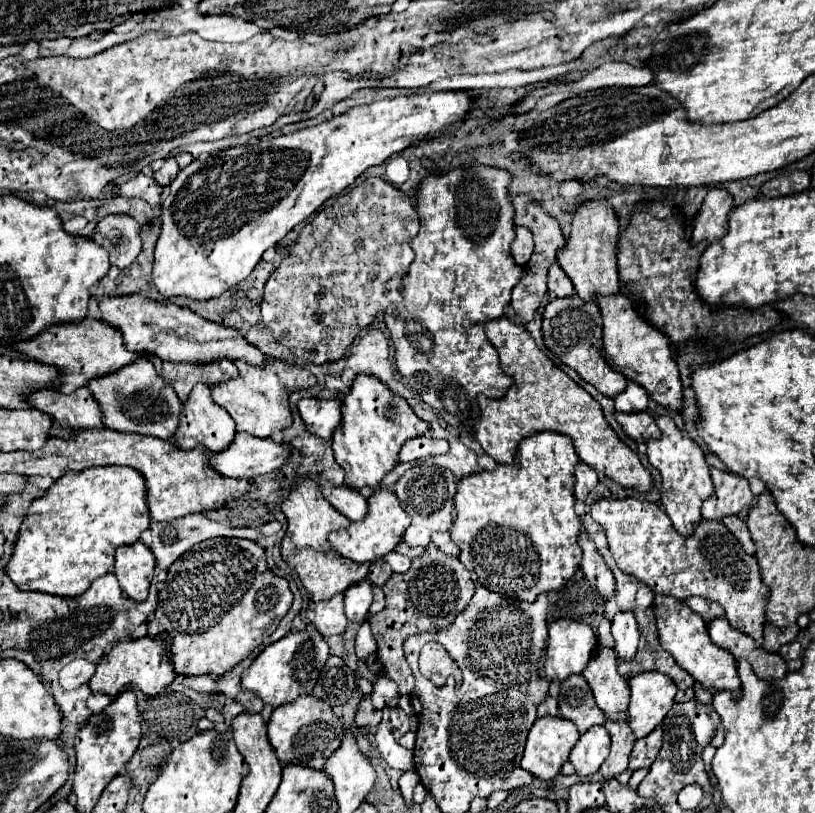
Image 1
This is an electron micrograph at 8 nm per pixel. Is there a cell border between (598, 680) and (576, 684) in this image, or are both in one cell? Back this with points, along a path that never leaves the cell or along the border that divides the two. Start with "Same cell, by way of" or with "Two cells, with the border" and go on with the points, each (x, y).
Two cells, with the border (582, 674), (586, 678), (588, 685), (592, 688), (596, 705), (604, 711), (607, 718)

